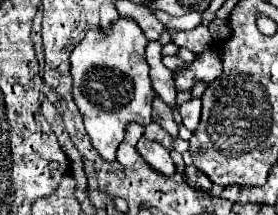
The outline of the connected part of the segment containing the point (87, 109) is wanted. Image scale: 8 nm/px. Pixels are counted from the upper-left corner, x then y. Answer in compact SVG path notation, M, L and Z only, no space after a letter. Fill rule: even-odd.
M118 18L116 22L112 22L108 26L108 30L104 30L104 28L88 30L84 40L70 54L74 104L78 106L78 110L82 114L84 128L92 140L92 146L98 150L98 154L106 162L116 160L116 150L118 150L120 142L124 140L126 126L130 122L136 122L140 126L148 126L152 122L150 112L152 112L152 100L154 100L156 92L154 92L150 76L148 76L150 68L148 68L146 54L144 54L146 44L148 44L148 40L144 38L144 32L140 30L140 26L136 26L136 22L132 22L132 18Z

